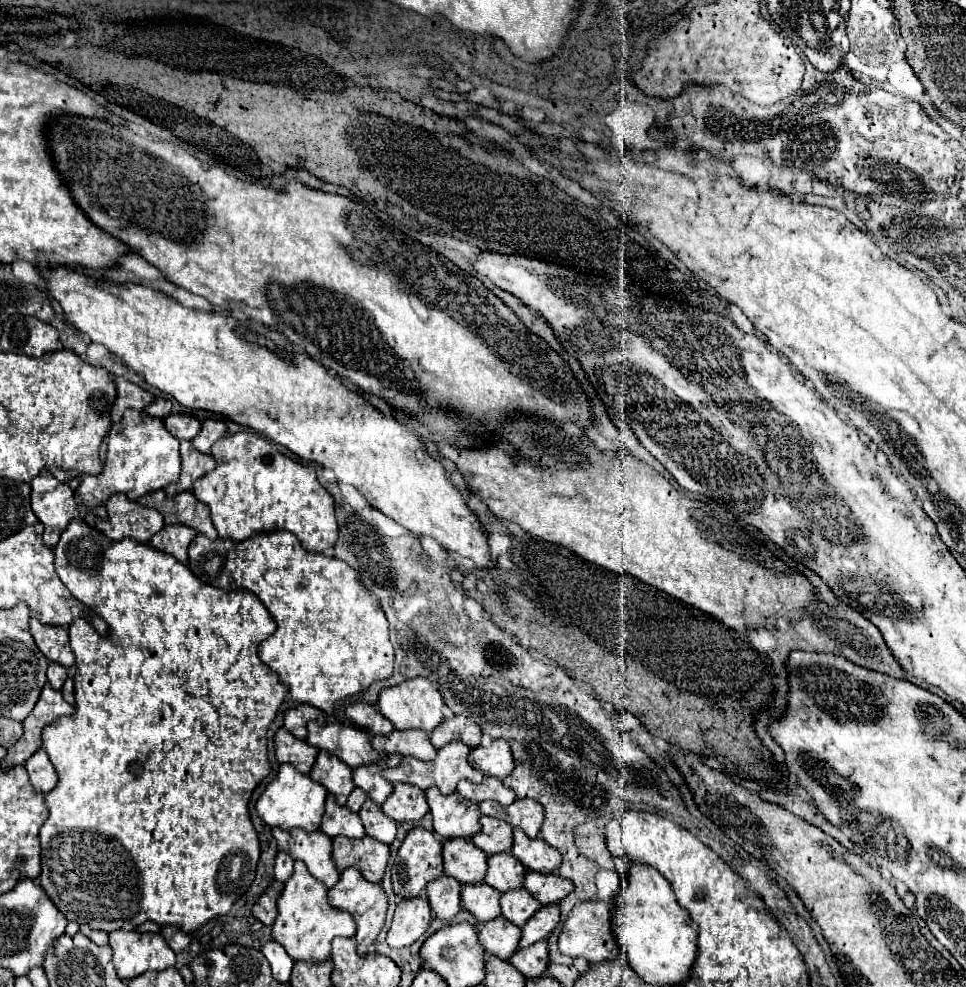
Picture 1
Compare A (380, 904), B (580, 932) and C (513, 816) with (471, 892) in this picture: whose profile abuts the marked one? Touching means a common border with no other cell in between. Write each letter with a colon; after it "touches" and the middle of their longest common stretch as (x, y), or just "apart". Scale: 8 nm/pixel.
A: apart
B: apart
C: apart

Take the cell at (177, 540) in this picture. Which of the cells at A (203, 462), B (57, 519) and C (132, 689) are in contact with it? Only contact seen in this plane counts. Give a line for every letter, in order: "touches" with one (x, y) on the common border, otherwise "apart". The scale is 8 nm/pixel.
A: apart
B: apart
C: touches (167, 554)

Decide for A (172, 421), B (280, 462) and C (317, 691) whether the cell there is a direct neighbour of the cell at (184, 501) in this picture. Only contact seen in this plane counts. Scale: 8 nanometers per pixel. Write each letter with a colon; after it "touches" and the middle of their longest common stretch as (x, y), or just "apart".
A: apart
B: touches (209, 511)
C: touches (206, 536)

